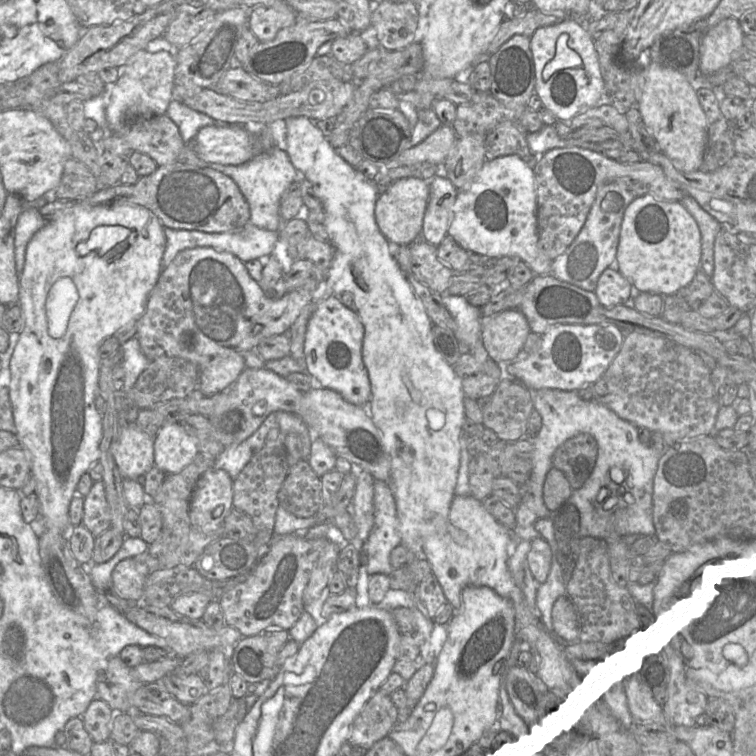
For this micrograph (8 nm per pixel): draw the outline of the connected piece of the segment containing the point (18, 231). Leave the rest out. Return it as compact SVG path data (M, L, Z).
M34 207L23 208L15 226L14 256L18 276L21 274L25 262L25 250L30 238L44 225L46 221Z

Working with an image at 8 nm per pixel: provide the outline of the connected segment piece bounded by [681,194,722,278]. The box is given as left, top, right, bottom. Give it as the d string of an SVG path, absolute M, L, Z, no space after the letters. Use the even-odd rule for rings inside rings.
M685 194L681 199L683 206L696 220L701 234L701 259L700 267L710 278L714 273L714 242L722 225L692 196Z

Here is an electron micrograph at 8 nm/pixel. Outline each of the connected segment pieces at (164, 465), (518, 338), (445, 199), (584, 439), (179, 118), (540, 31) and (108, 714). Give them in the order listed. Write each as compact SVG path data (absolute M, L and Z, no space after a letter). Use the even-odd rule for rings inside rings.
M164 423L154 437L155 467L165 474L177 474L199 452L195 439L181 423Z
M514 308L483 319L481 339L490 359L506 365L516 359L530 332L527 318Z
M437 175L431 179L429 189L420 238L438 246L447 235L457 189L448 178Z
M579 433L560 445L552 456L553 468L561 471L573 490L577 490L590 477L598 455L595 438Z
M172 99L166 110L166 115L177 125L185 144L194 139L198 131L205 126L228 126L230 124L217 121L208 115L196 111L187 105Z
M567 17L538 28L530 37L535 69L535 93L557 120L568 120L597 106L606 90L594 42L581 19Z
M95 698L90 703L82 716L82 721L93 743L102 743L110 739L114 715L114 711L103 700Z

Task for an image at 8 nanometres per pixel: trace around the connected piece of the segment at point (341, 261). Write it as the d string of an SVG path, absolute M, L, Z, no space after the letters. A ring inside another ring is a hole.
M295 116L285 119L285 122L287 130L285 151L289 156L291 163L299 172L299 175L301 175L303 179L309 181L312 184L316 195L322 201L327 225L328 242L333 248L333 259L330 268L327 271L325 279L316 286L316 288L312 292L312 298L310 302L303 308L303 310L288 331L290 338L290 356L298 362L303 362L304 341L307 324L311 315L315 312L320 303L332 295L340 295L343 292L351 293L356 305L356 312L359 315L361 322L363 323L365 331L362 355L364 365L368 371L371 385L371 399L368 405L368 412L372 418L374 425L382 432L385 447L391 457L391 480L389 485L396 504L401 545L404 546L407 550L420 555L423 554L423 545L425 538L431 535L445 535L445 533L447 532L450 509L453 498L455 496L455 488L457 484L458 470L460 465L460 435L463 431L463 425L466 419L464 408L465 395L462 389L462 384L454 368L449 365L435 349L432 336L433 323L431 322L423 306L423 303L412 290L406 278L406 274L402 271L396 259L390 254L389 241L383 236L376 224L375 204L379 193L376 188L375 177L373 179L366 179L355 170L355 167L351 166L345 160L343 160L333 150L330 143L321 133L321 131L316 127L313 120L303 116Z

